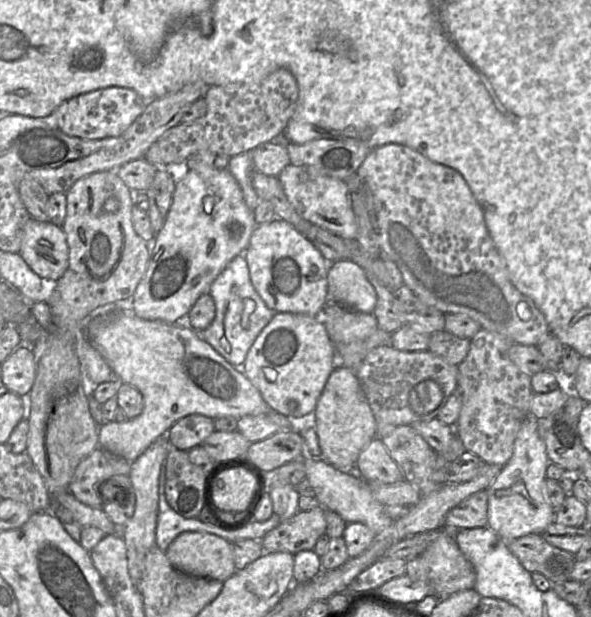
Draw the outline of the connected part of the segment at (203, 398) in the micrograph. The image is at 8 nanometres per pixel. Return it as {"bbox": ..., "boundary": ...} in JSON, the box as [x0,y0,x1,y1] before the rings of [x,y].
{"bbox":[86,311,272,462],"boundary":[[[123,311],[90,317],[86,322],[86,335],[114,371],[119,383],[135,387],[143,396],[144,408],[139,416],[123,422],[107,421],[98,429],[98,447],[129,462],[136,460],[153,442],[166,437],[172,425],[185,416],[200,414],[212,419],[225,416],[240,419],[246,415],[261,415],[272,410],[243,372],[202,340],[190,326],[162,320],[145,320],[137,317],[133,311]]]}

